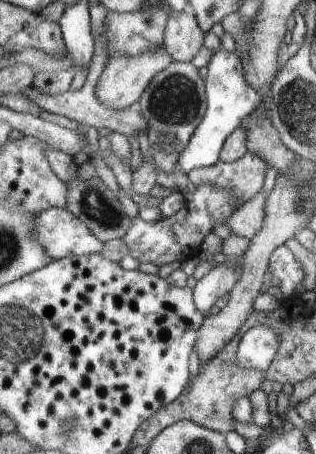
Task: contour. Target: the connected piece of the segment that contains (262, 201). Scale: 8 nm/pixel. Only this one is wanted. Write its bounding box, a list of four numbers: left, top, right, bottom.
[224,191,266,240]

